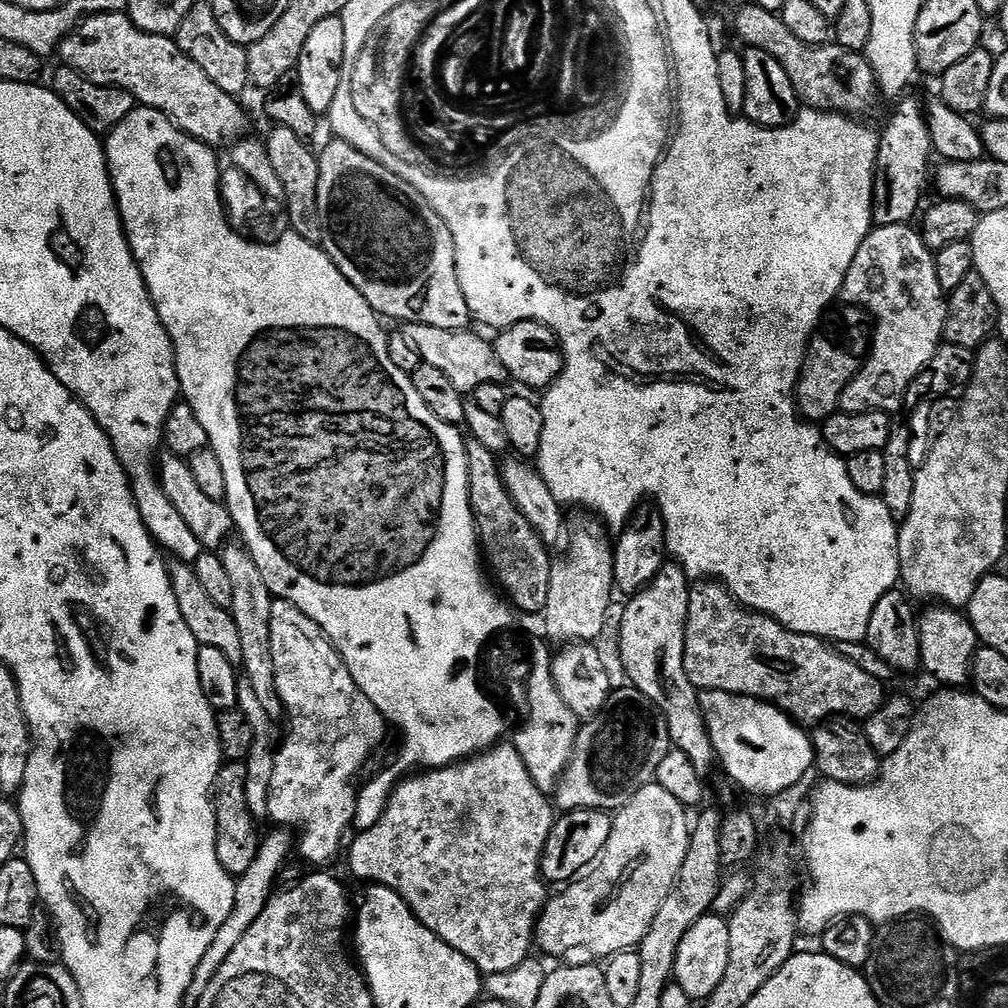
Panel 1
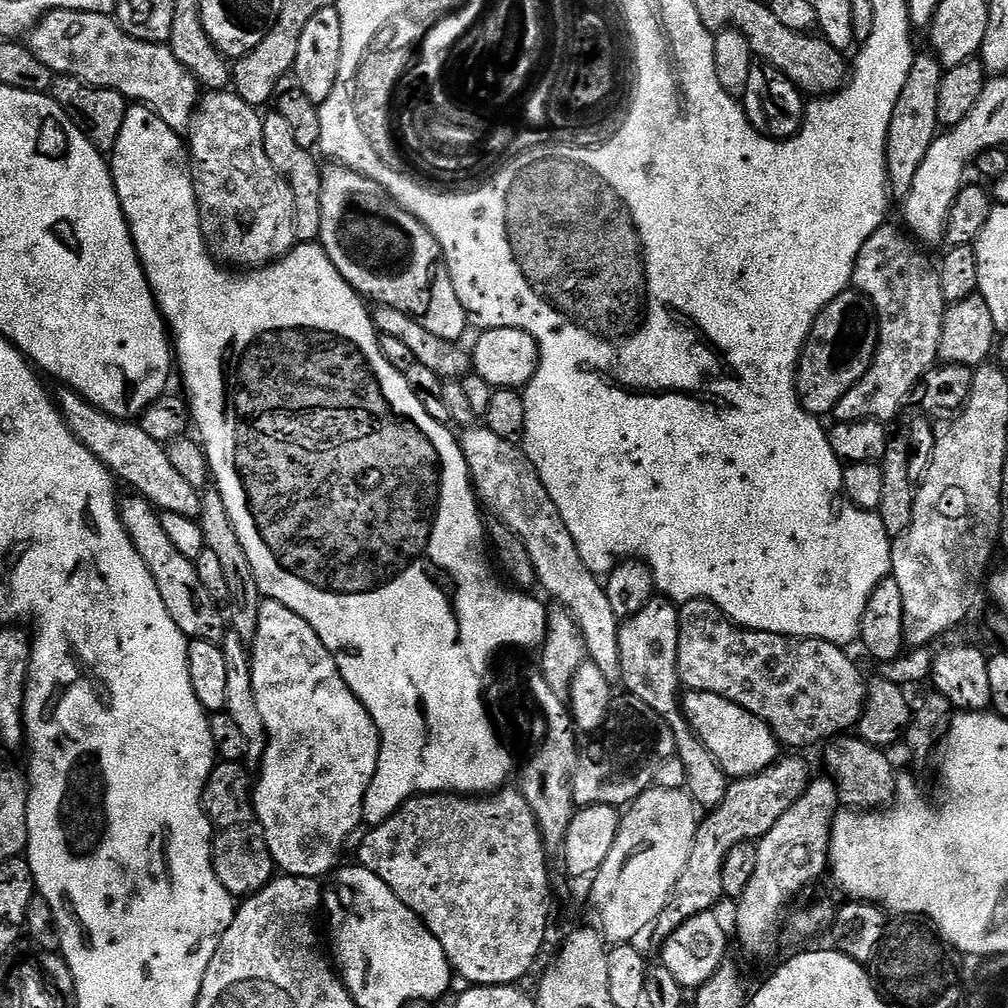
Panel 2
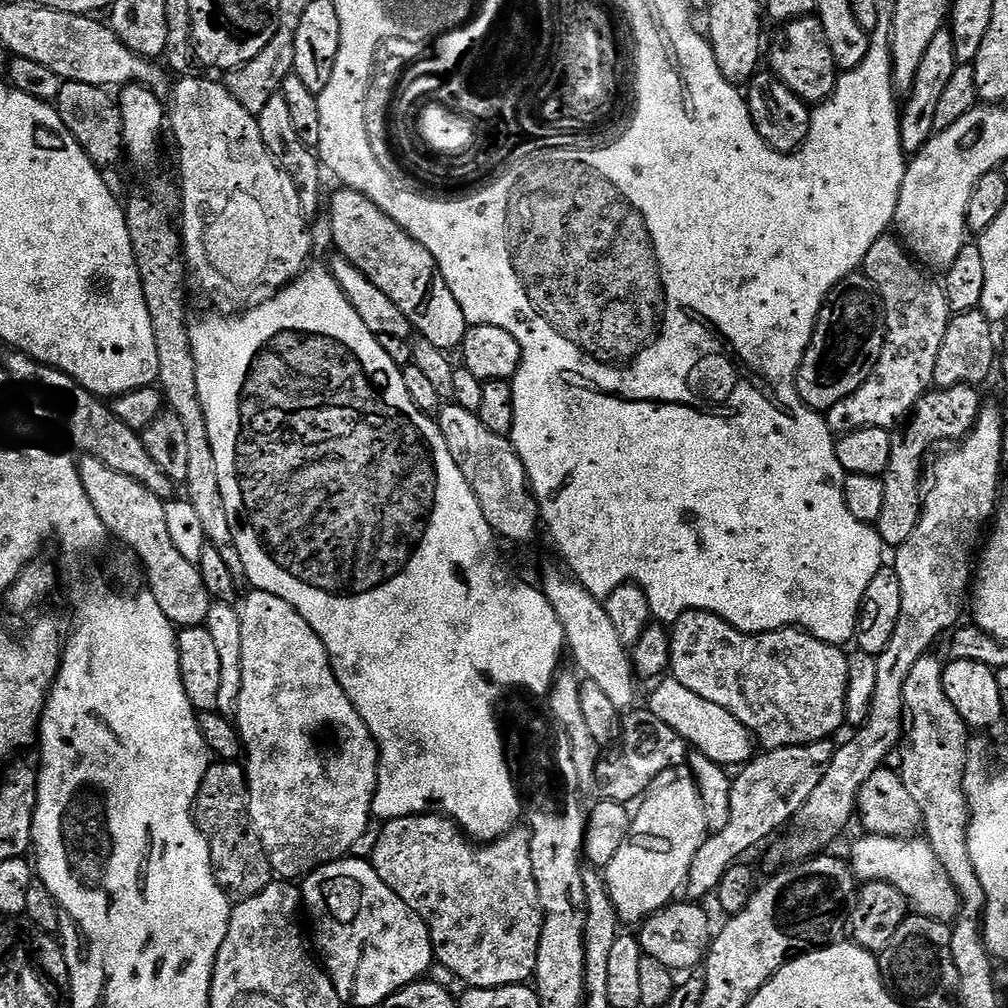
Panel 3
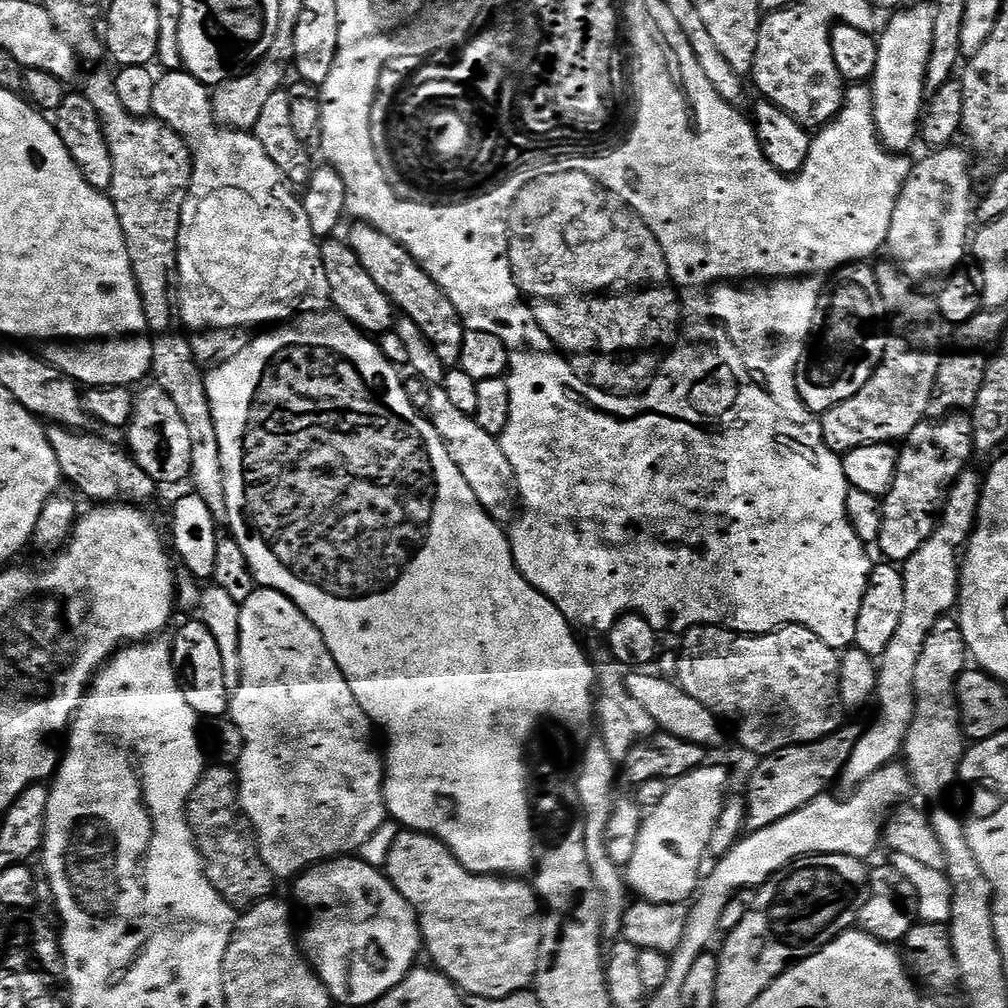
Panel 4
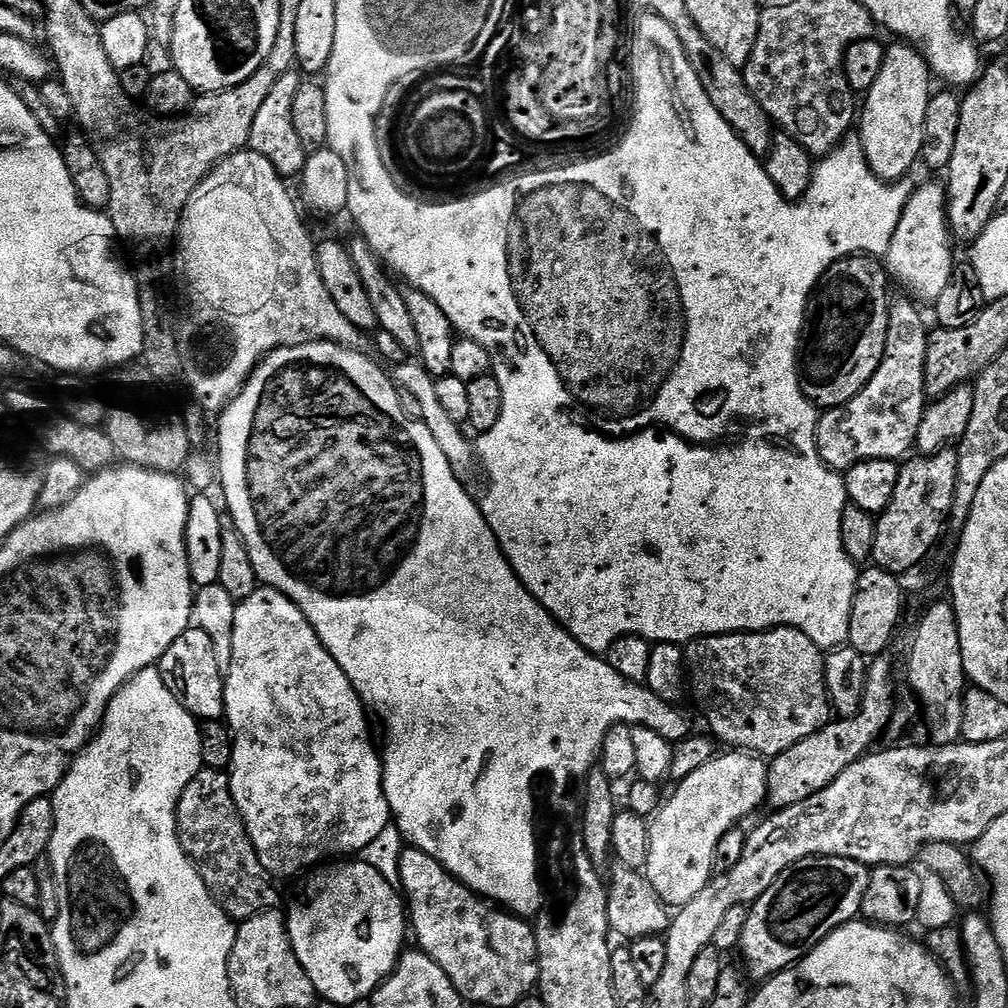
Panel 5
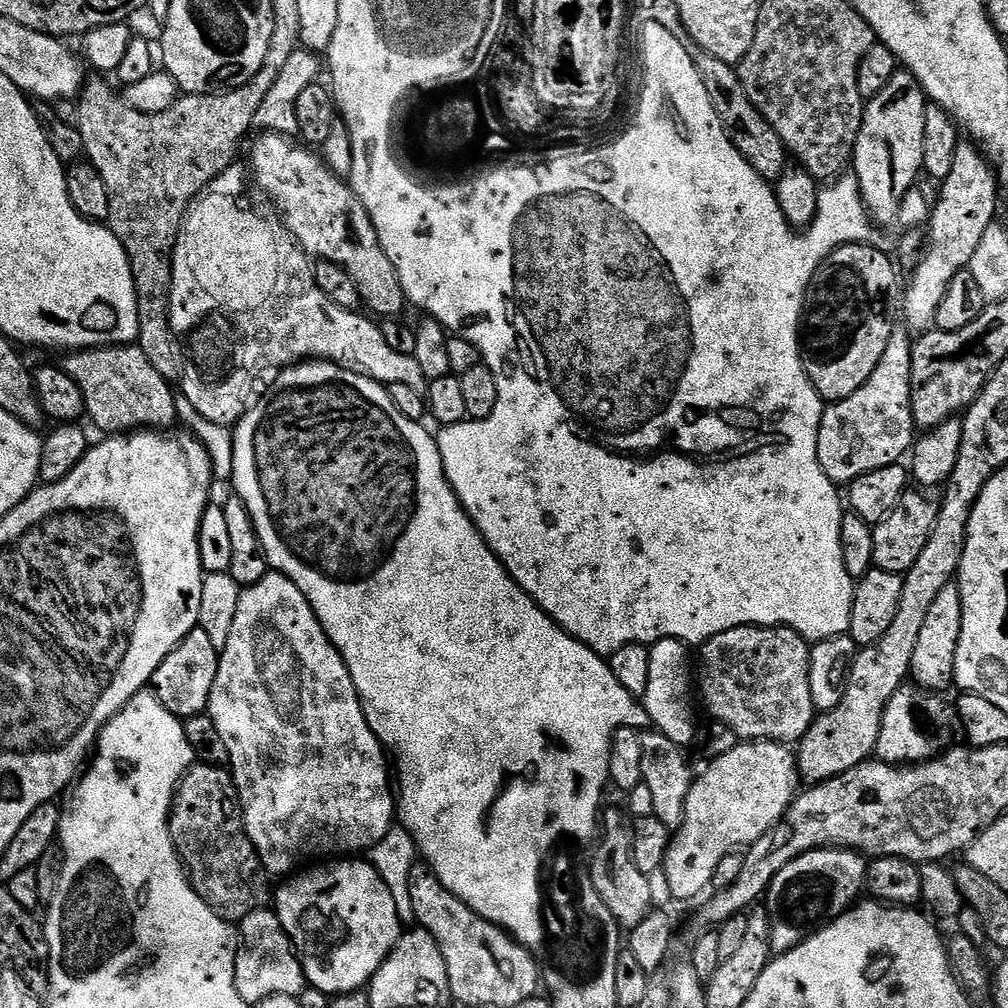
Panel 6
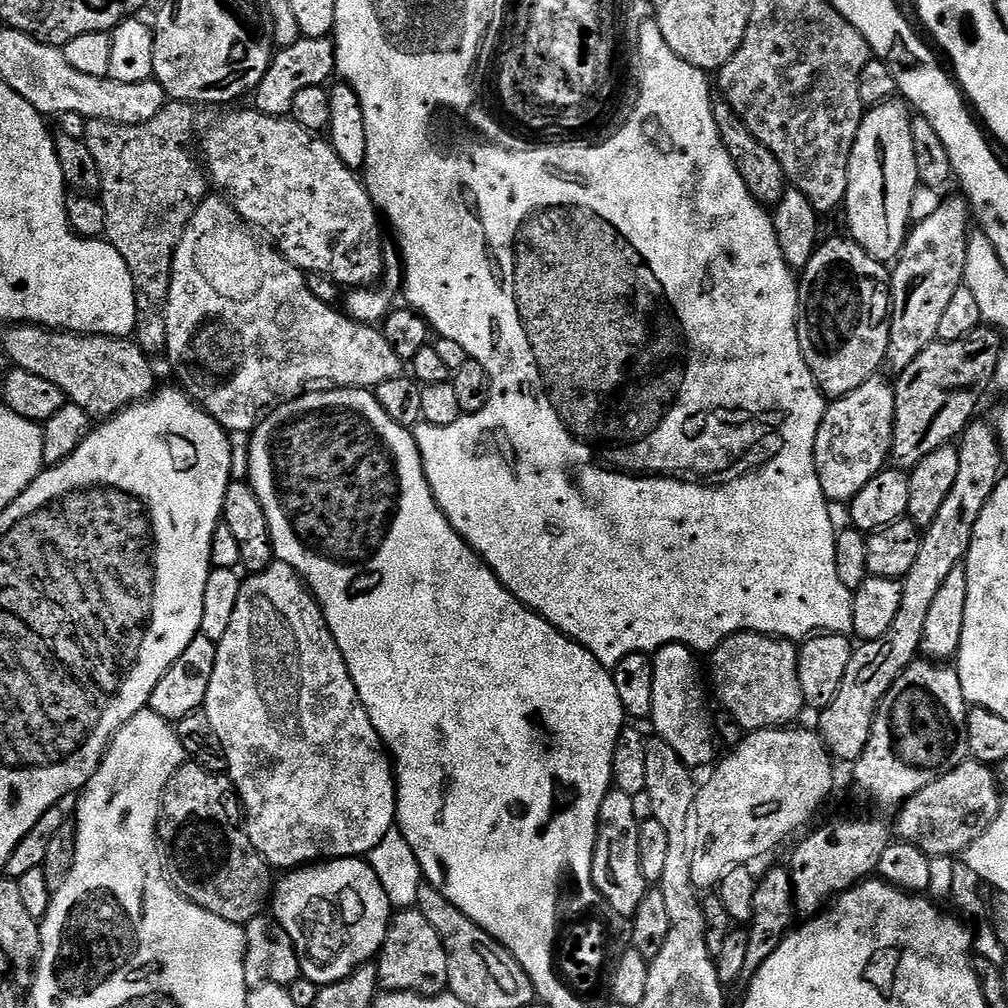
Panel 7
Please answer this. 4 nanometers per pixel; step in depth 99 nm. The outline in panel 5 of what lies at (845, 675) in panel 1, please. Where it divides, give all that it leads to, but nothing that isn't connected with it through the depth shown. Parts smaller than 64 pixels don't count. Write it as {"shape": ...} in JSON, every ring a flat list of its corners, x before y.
{"shape":[[766,628,762,632,723,632,717,636,699,636,691,641,686,648,686,672,690,677,690,692,700,699,700,708,708,719,711,735,732,750,751,752,761,758,771,758,790,750,802,738,810,738,818,730,822,730,833,719,832,703,828,701,828,687,824,673,825,653,802,630,797,628]]}

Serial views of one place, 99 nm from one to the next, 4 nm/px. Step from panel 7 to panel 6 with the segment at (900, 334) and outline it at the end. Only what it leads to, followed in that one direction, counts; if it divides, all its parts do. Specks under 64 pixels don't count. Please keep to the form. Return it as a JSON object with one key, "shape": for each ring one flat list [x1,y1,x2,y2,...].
{"shape":[[960,143,954,154,954,167,939,185,940,193,928,220,928,241,925,244,923,241,919,253,920,269,909,278,908,289,904,292,903,327,909,333,933,331,938,306,942,306,942,298,946,298,948,283,954,274,965,271,971,265,974,250,978,250,978,242,982,242,982,234,986,234,988,227,997,219,996,184,997,173,983,151,975,143]]}

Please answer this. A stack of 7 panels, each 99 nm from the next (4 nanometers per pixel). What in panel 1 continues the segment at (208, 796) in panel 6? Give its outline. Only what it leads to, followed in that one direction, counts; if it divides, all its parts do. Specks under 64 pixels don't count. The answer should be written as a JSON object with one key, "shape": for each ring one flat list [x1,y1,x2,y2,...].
{"shape":[[243,762,221,763,218,774,214,778,212,787,212,809,214,810,214,822,216,823,216,849,218,850,218,862,222,862,222,870,233,878,239,878,250,870,254,858,258,858,262,832,259,832,258,821,254,814,250,814,250,805,246,803,246,766]]}

